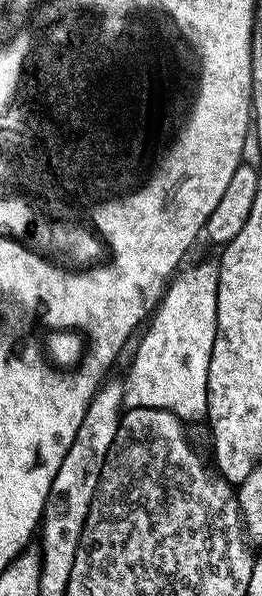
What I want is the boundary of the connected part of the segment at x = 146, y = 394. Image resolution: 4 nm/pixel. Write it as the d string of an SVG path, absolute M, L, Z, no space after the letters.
M202 261L195 269L183 268L166 286L162 300L145 326L146 334L136 343L130 370L124 376L123 406L126 409L163 409L175 413L183 422L202 421L208 407L208 363L216 335L218 261Z

